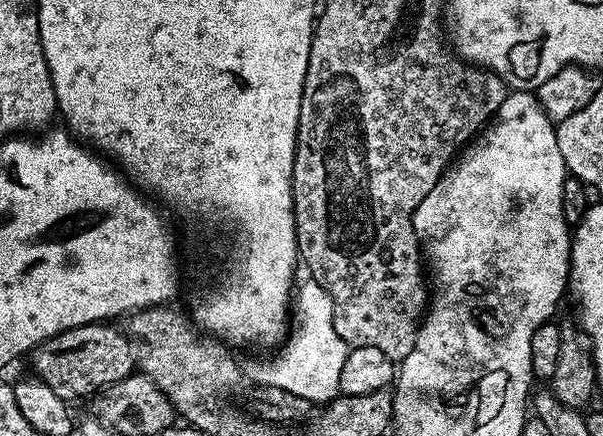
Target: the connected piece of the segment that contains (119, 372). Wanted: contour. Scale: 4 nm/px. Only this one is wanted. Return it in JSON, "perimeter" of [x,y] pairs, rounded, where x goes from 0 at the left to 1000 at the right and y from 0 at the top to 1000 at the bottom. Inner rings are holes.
{"perimeter":[[[181,741],[133,745],[60,791],[51,812],[60,872],[78,878],[109,924],[121,924],[126,911],[153,913],[174,885],[219,865],[224,853],[221,794],[199,752],[187,750]]]}

